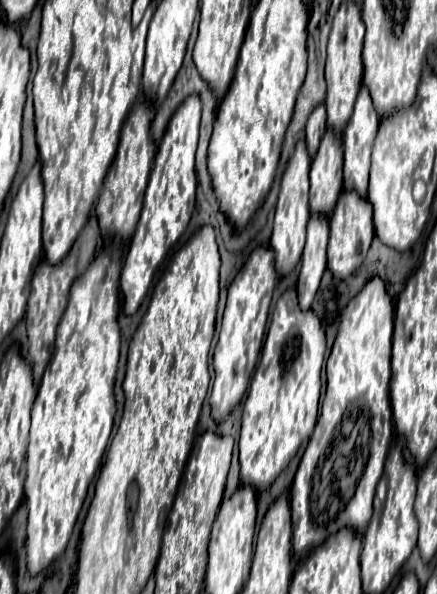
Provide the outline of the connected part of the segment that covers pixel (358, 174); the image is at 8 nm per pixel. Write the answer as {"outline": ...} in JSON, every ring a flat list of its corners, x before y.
{"outline":[[362,86,354,104,352,118,348,120,342,140,344,140,344,188,356,190,366,198,368,170,370,170,370,150,376,138,380,116,372,106,368,90]]}

